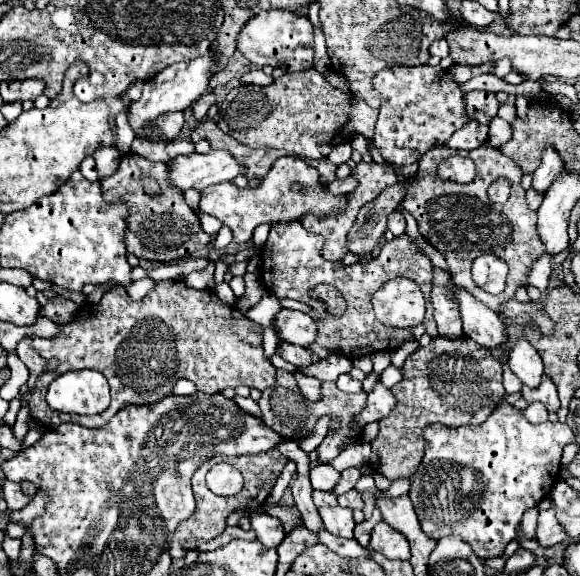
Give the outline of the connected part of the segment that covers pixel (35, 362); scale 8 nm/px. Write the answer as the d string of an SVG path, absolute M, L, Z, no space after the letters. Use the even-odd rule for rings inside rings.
M32 337L23 338L16 347L18 357L28 366L29 379L27 382L28 392L31 392L36 384L36 376L44 370L50 370L52 366L44 364L42 358L32 345Z

